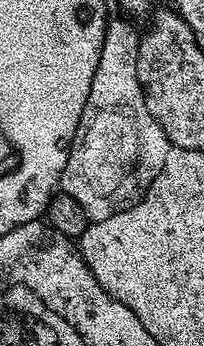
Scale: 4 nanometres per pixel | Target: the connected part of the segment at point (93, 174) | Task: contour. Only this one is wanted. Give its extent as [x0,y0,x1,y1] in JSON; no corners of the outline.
[58,18,169,221]

